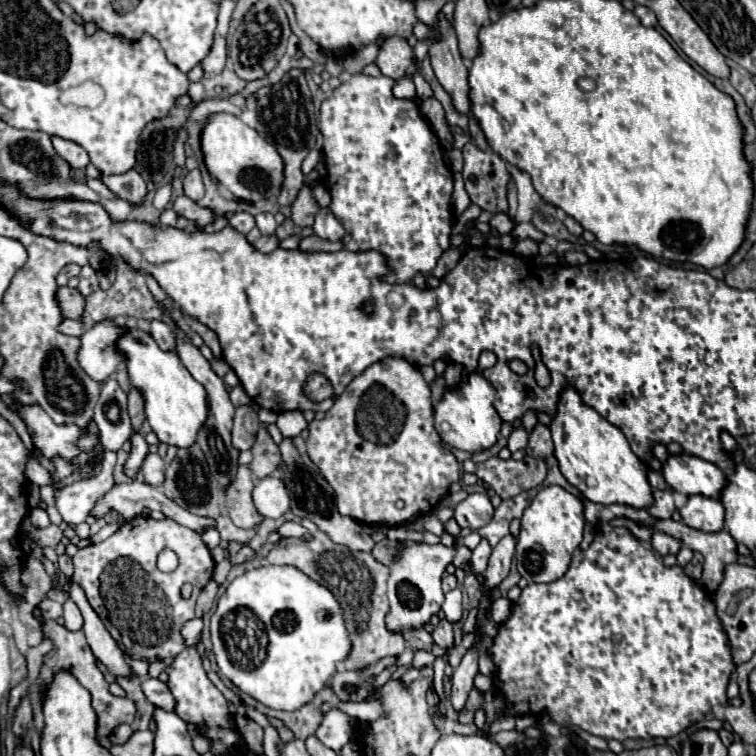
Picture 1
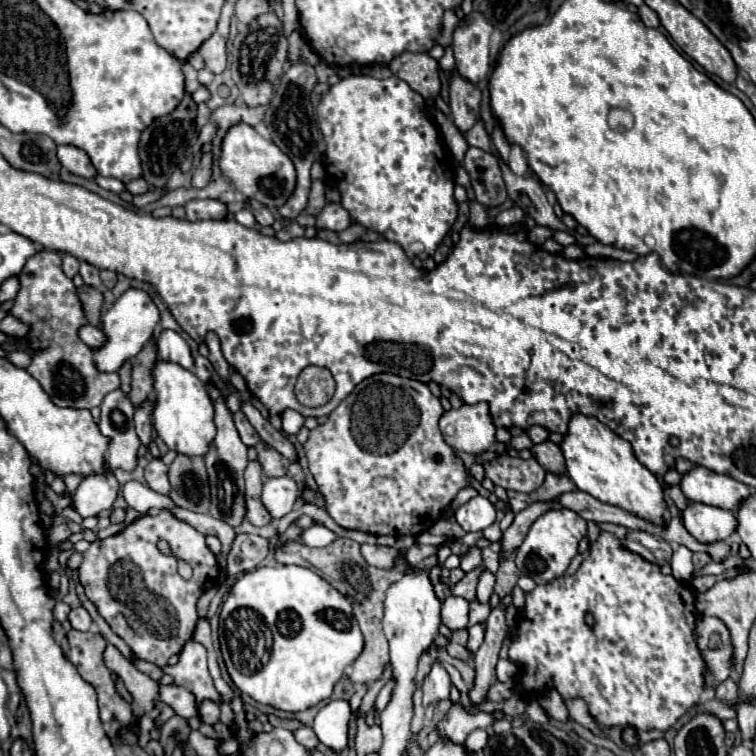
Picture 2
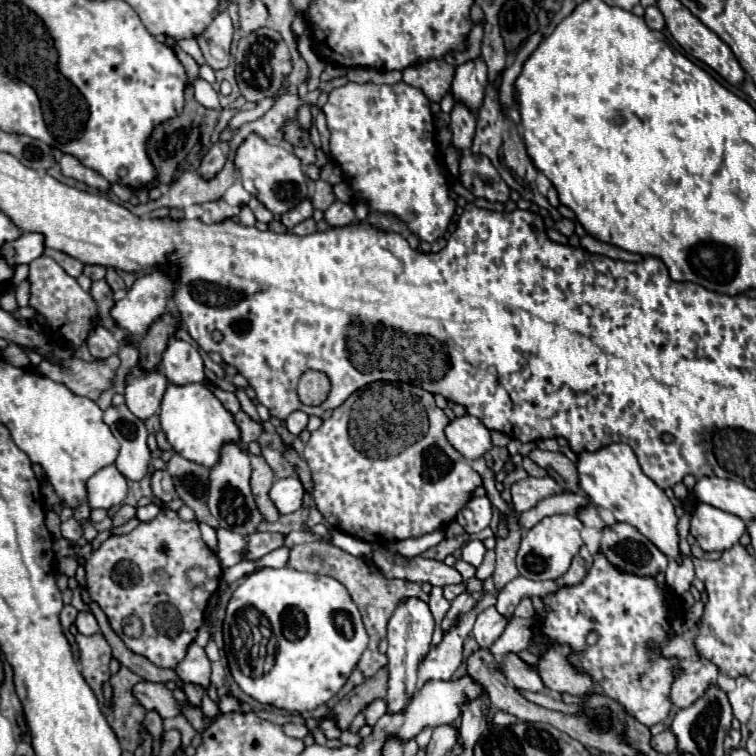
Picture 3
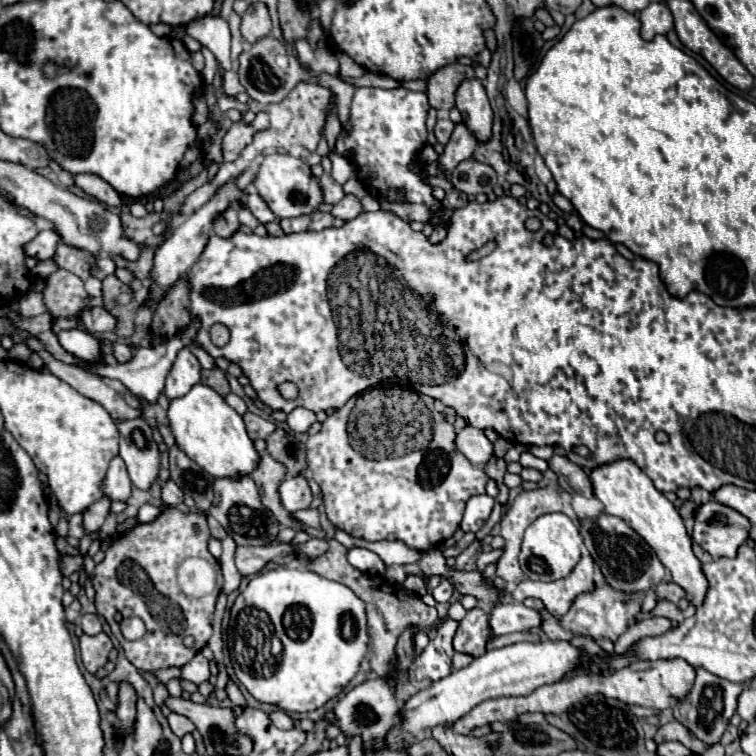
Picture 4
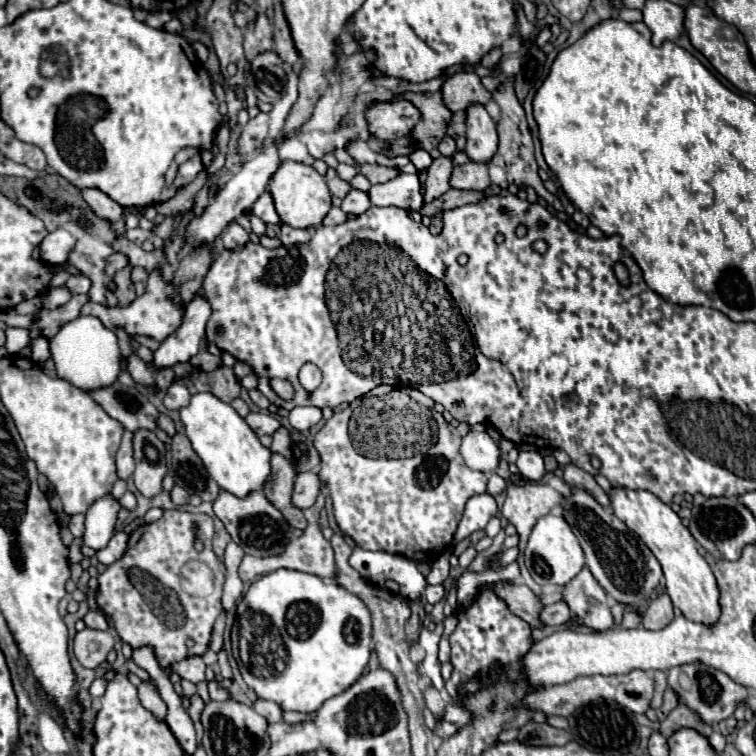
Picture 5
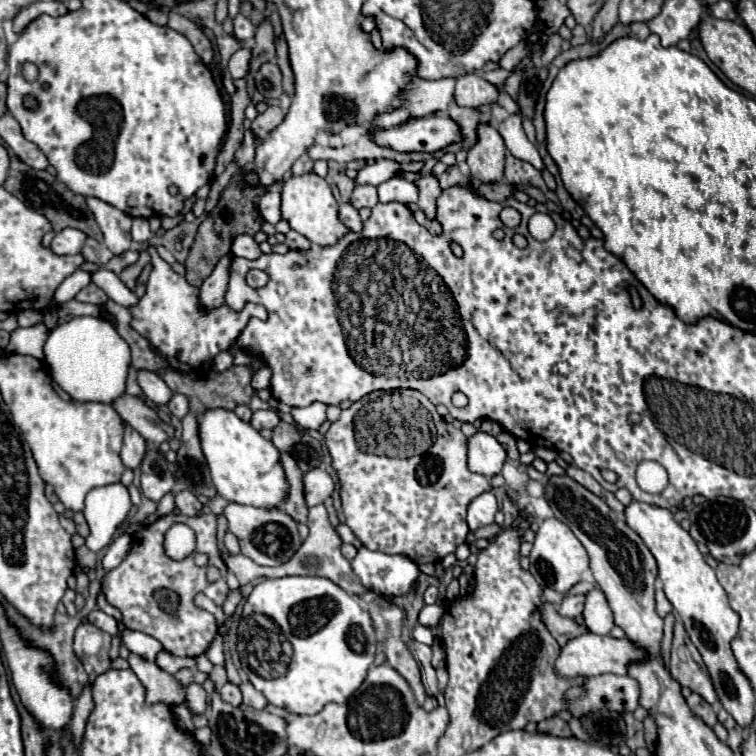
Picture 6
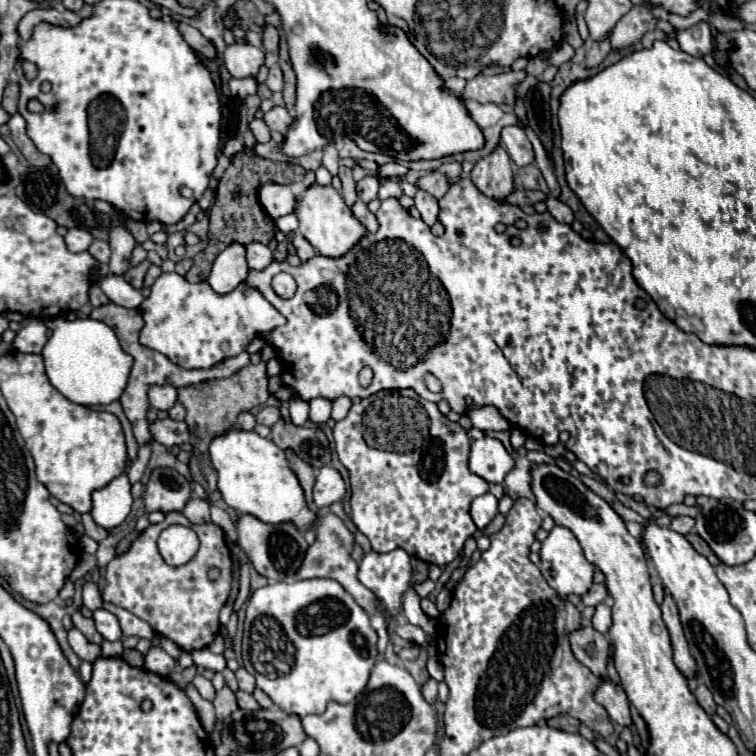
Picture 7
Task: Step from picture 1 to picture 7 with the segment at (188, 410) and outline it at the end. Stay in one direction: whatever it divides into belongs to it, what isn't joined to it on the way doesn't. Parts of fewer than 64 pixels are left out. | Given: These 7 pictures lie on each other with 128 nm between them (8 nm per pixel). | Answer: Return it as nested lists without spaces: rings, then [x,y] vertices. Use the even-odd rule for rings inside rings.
[[[232,426],[228,432],[212,438],[210,460],[218,472],[218,490],[222,500],[230,508],[240,514],[252,514],[262,522],[294,522],[300,530],[312,528],[316,514],[306,506],[304,492],[294,472],[288,468],[284,450],[280,450],[270,438]]]

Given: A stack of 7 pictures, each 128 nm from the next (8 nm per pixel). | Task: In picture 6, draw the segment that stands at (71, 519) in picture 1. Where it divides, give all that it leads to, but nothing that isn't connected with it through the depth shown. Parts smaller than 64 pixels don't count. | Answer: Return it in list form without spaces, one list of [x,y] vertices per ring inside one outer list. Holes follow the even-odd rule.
[[[126,426],[124,430],[124,444],[122,444],[122,452],[120,452],[120,458],[122,458],[122,464],[130,470],[136,470],[142,462],[142,456],[144,456],[144,450],[146,450],[146,440],[130,426]]]

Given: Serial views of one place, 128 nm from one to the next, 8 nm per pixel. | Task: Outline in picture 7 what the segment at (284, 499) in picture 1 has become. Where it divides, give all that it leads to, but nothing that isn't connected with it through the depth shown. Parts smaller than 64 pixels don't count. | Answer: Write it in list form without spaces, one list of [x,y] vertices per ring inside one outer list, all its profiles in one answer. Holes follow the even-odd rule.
[[[330,466],[320,468],[316,476],[316,484],[314,484],[314,504],[318,508],[324,508],[338,502],[344,494],[346,494],[346,484],[340,472]]]

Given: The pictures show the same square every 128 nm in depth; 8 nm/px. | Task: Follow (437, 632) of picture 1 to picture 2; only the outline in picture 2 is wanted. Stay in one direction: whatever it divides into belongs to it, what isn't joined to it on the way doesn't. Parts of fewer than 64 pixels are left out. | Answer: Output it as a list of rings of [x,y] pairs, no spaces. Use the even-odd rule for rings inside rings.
[[[456,630],[448,636],[448,644],[446,644],[446,652],[454,658],[466,660],[468,658],[468,650],[466,650],[466,638],[468,638],[468,630]]]

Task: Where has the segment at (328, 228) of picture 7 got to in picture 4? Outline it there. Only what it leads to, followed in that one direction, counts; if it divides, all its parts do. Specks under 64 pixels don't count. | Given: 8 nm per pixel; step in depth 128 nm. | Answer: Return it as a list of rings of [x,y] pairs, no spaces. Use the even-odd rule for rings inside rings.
[[[276,152],[276,154],[264,156],[252,184],[256,186],[258,194],[264,198],[264,202],[270,206],[270,210],[278,218],[294,218],[300,214],[312,214],[322,202],[322,190],[318,186],[318,178],[314,178],[310,172],[310,166],[304,160],[294,158],[290,154]]]

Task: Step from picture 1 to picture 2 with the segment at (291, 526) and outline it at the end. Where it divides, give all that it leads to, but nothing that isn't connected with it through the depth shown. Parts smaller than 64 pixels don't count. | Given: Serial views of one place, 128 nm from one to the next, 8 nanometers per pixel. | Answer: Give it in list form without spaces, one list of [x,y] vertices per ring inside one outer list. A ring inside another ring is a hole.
[[[314,524],[314,526],[306,528],[306,530],[302,530],[300,536],[298,536],[298,540],[302,544],[308,544],[308,546],[328,546],[334,538],[336,538],[336,534],[330,532],[322,524]]]

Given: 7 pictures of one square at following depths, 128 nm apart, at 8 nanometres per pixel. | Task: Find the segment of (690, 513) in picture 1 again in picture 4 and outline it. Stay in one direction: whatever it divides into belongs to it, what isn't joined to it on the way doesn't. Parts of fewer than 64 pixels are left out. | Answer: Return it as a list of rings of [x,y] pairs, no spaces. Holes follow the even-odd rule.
[[[708,500],[696,510],[692,538],[712,556],[734,558],[736,550],[746,542],[750,522],[736,510]]]

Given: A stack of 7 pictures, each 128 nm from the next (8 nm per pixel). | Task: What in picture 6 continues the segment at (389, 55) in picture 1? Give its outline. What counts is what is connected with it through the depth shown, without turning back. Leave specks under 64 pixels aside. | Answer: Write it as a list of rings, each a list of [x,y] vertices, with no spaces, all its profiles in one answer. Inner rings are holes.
[[[464,74],[456,78],[456,90],[454,98],[458,106],[468,106],[468,108],[478,108],[482,104],[492,104],[498,98],[496,86],[486,82],[484,78],[476,74]]]

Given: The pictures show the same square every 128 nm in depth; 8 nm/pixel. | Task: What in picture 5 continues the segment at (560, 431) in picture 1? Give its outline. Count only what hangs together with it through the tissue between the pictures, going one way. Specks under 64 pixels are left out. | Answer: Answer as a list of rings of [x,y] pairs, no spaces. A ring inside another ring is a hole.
[[[612,486],[608,496],[614,516],[618,516],[632,532],[636,532],[662,564],[666,578],[666,592],[672,598],[674,606],[678,606],[688,620],[706,624],[716,622],[720,616],[720,606],[718,606],[720,592],[716,586],[716,578],[708,562],[696,550],[696,540],[692,538],[690,530],[682,524],[680,516],[648,490],[630,490]]]

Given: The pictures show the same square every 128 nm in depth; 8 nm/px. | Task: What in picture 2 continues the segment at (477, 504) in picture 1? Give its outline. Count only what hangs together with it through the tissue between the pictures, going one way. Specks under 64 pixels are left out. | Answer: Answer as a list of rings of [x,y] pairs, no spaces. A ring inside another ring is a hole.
[[[476,496],[458,508],[454,518],[466,532],[480,532],[496,522],[496,508],[488,498]]]

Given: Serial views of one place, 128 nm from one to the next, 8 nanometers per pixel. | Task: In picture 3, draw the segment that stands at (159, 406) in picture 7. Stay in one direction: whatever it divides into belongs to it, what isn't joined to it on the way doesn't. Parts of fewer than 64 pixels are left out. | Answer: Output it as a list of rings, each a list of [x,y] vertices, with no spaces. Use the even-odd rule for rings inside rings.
[[[96,326],[86,338],[86,346],[94,358],[108,358],[118,352],[120,342],[116,340],[116,336],[112,332],[108,332],[102,326]]]

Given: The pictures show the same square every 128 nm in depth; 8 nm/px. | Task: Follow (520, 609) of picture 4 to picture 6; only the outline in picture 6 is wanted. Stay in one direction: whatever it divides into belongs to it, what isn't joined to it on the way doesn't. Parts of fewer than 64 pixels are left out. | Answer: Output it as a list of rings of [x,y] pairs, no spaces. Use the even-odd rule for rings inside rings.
[[[566,596],[562,602],[560,602],[560,608],[558,608],[558,614],[564,616],[564,618],[576,618],[580,612],[582,612],[582,606],[584,606],[584,596]]]

